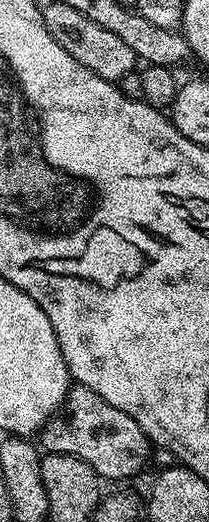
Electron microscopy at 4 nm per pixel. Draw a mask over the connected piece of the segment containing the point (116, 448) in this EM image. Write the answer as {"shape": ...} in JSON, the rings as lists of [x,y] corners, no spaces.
{"shape":[[[75,383],[66,394],[65,412],[66,417],[59,428],[50,422],[41,429],[41,447],[46,452],[63,452],[88,462],[88,466],[92,466],[92,470],[103,481],[126,482],[129,476],[136,475],[149,462],[152,445],[144,430],[136,426],[136,422],[132,422],[124,410],[116,410],[116,406],[104,402],[96,390],[88,390],[88,386]]]}

